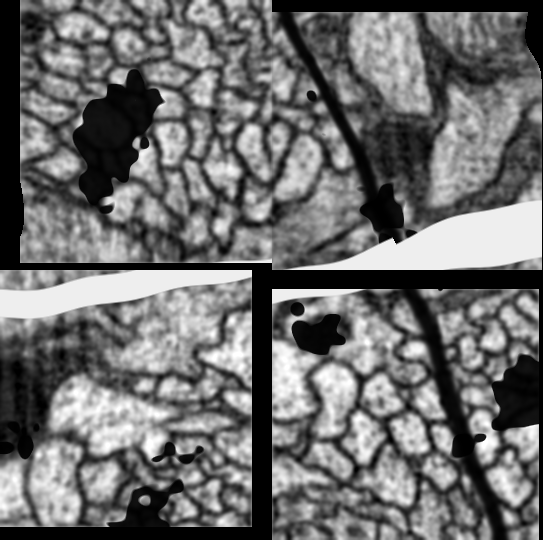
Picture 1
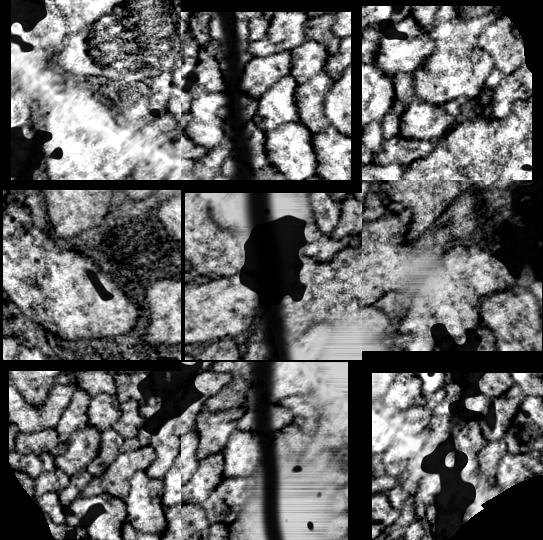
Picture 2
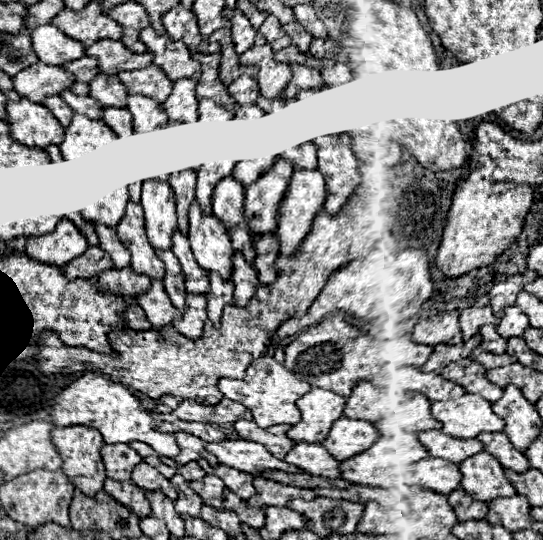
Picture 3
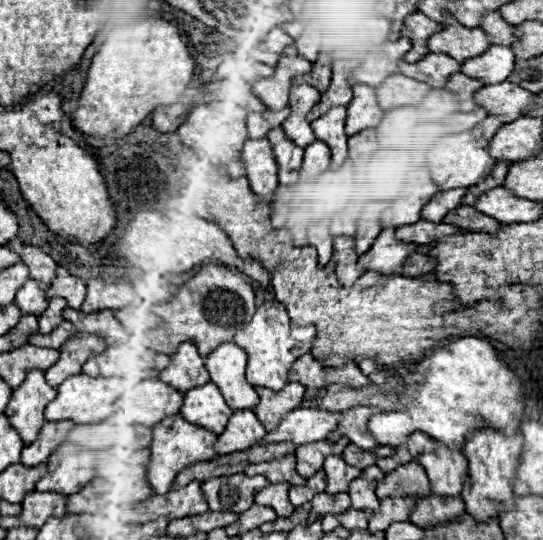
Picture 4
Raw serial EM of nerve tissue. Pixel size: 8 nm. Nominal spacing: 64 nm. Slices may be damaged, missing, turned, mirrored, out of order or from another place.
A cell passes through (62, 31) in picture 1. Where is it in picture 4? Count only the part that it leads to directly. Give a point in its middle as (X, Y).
(493, 69)

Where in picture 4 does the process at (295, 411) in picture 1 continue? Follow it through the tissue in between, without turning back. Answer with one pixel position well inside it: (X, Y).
(272, 344)

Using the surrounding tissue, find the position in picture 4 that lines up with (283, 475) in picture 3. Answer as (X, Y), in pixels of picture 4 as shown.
(268, 449)

